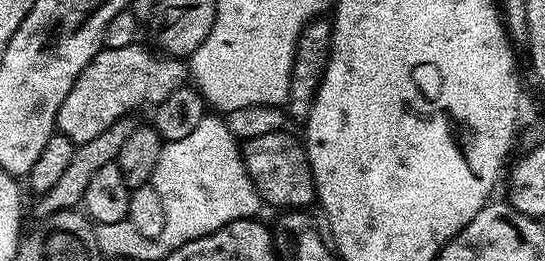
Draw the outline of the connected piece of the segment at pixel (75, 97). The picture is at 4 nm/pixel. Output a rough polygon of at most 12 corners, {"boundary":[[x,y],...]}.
{"boundary":[[141,42],[102,47],[63,98],[56,131],[91,142],[187,80]]}

